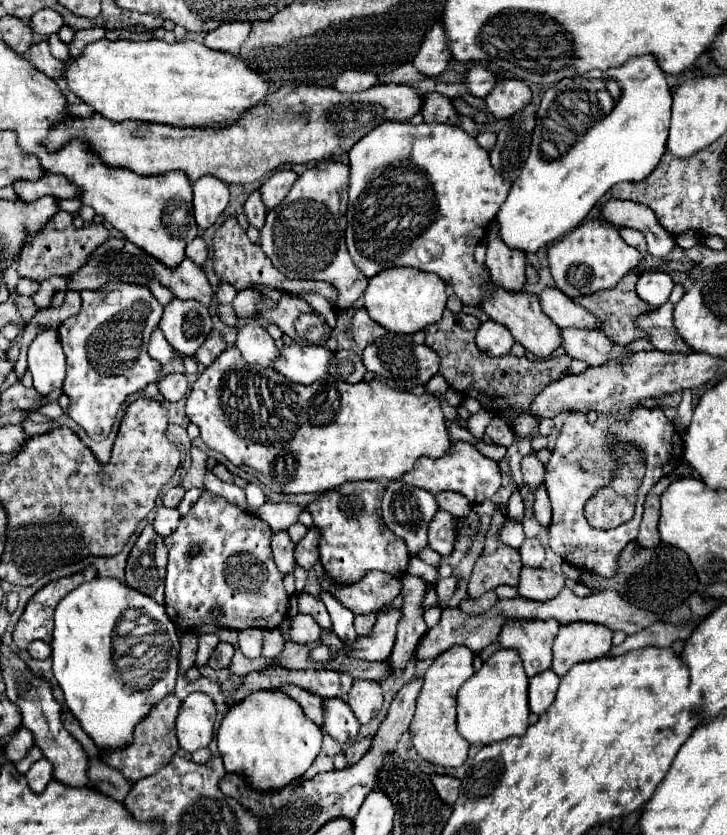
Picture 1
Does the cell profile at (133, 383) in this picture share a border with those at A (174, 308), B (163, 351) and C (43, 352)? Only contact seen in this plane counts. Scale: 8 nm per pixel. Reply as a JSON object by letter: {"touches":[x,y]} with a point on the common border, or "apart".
{"A":{"touches":[161,316]},"B":{"touches":[147,347]},"C":{"touches":[64,357]}}

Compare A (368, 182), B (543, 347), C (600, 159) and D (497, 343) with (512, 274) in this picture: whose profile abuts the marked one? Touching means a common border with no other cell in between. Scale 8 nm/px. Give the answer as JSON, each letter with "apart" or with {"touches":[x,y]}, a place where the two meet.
{"A":{"touches":[488,273]},"B":{"touches":[504,291]},"C":{"touches":[505,243]},"D":"apart"}

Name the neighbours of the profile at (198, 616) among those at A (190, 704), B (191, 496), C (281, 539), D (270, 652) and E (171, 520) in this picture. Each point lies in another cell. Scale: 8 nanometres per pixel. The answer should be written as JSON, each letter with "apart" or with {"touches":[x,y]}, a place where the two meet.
{"A":"apart","B":{"touches":[193,504]},"C":{"touches":[273,558]},"D":{"touches":[271,628]},"E":{"touches":[174,529]}}

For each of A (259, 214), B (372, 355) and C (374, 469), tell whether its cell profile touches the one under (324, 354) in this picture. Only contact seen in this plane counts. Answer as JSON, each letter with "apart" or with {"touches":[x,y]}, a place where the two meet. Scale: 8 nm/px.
{"A":"apart","B":"apart","C":{"touches":[297,381]}}

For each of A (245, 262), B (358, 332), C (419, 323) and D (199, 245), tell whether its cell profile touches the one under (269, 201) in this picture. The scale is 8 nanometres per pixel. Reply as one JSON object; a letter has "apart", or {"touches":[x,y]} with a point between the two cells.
{"A":"apart","B":"apart","C":"apart","D":"apart"}

